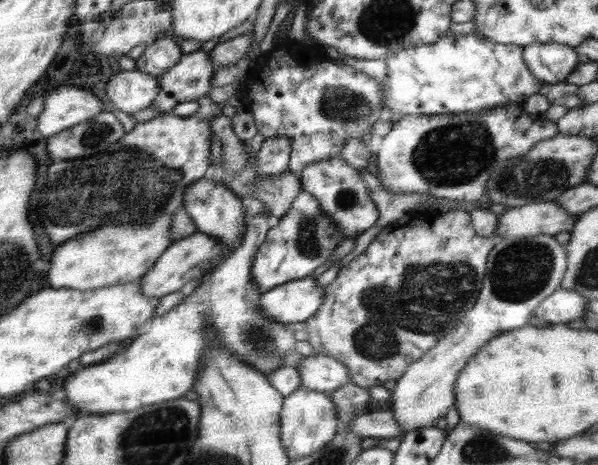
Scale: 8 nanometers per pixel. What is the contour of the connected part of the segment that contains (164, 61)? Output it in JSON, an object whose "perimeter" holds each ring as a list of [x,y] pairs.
{"perimeter":[[[165,36],[146,46],[145,51],[135,60],[136,68],[159,77],[175,65],[182,55],[177,39]]]}

